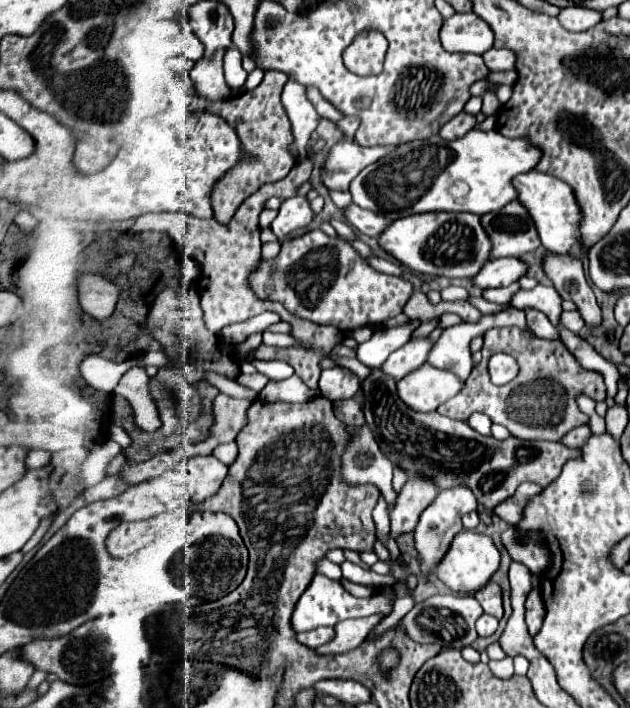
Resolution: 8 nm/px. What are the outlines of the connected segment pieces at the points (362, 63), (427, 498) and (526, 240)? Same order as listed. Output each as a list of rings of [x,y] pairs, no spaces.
[[[363,30],[353,38],[353,42],[343,52],[345,66],[359,76],[379,74],[383,70],[383,58],[387,50],[387,40],[381,32]]]
[[[413,476],[407,480],[403,490],[397,496],[397,504],[391,510],[391,532],[389,536],[397,540],[399,536],[413,532],[421,512],[435,500],[439,488],[429,478]]]
[[[509,202],[503,210],[481,216],[483,228],[491,236],[493,248],[491,256],[515,256],[521,258],[527,252],[533,252],[541,246],[535,224],[527,214],[527,208],[521,202]]]

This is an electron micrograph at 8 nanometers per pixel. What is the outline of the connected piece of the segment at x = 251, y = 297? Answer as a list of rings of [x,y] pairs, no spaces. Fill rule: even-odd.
[[[301,160],[293,166],[293,170],[287,174],[287,178],[281,178],[279,182],[269,182],[263,184],[253,196],[249,196],[235,212],[233,220],[229,224],[221,224],[215,218],[211,220],[203,220],[199,222],[199,218],[177,212],[177,222],[175,222],[175,238],[177,244],[173,244],[173,248],[178,252],[178,256],[187,254],[187,250],[191,250],[191,257],[201,265],[201,278],[199,278],[199,294],[201,294],[201,308],[205,312],[205,326],[219,334],[223,326],[227,324],[235,324],[235,322],[245,322],[265,310],[277,312],[281,316],[281,320],[291,324],[291,334],[301,340],[311,344],[315,350],[325,350],[331,352],[333,346],[341,340],[341,332],[335,330],[335,326],[319,326],[315,322],[307,322],[303,318],[295,318],[291,312],[287,312],[283,308],[283,304],[279,302],[271,302],[271,300],[259,300],[251,286],[249,286],[249,276],[251,272],[257,268],[259,260],[261,260],[261,242],[259,242],[259,214],[265,208],[265,202],[273,196],[277,198],[291,198],[297,194],[297,188],[309,180],[313,170],[313,162],[311,160]],[[187,238],[191,238],[193,246],[186,247]],[[203,292],[209,292],[207,296]],[[233,298],[233,300],[229,300]]]

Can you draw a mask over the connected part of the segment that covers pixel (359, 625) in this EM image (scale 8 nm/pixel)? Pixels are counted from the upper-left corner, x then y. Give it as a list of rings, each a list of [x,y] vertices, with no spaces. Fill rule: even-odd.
[[[374,614],[358,619],[348,619],[339,622],[335,627],[335,638],[329,644],[315,648],[317,656],[327,654],[343,654],[357,648],[367,637],[367,634],[382,620],[382,616]]]

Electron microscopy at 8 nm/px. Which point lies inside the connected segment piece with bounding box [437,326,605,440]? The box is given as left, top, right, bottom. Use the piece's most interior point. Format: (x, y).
(539, 404)

